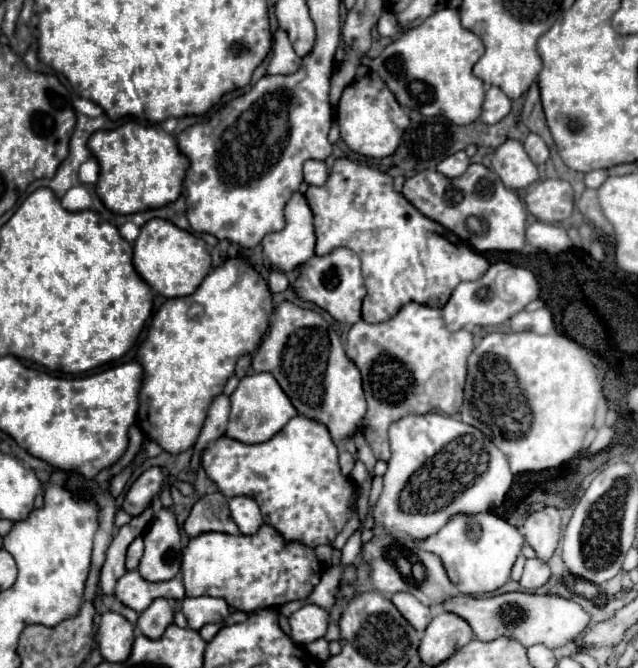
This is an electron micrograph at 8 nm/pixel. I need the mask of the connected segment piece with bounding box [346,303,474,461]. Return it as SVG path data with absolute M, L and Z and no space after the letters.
M406 303L402 309L382 323L366 323L358 321L350 327L348 333L350 345L346 341L346 355L356 363L356 367L362 373L362 389L366 395L366 415L362 419L362 433L372 447L372 453L376 459L388 461L390 459L390 447L388 447L388 427L412 413L430 413L430 411L442 411L446 415L456 415L462 407L464 399L464 381L466 381L466 359L470 351L474 349L472 333L466 329L460 329L456 333L448 331L442 319L442 309L434 309L420 303Z

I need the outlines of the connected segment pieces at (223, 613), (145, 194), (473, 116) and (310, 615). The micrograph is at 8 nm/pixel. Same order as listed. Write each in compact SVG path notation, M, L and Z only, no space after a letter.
M186 597L182 601L182 613L186 615L188 625L198 631L208 623L224 625L230 615L230 607L218 597Z
M126 123L112 131L96 131L88 143L100 165L96 193L104 205L118 213L130 215L146 209L156 209L172 203L182 193L182 181L188 169L188 159L178 151L178 145L162 125Z
M446 7L418 27L404 31L368 65L390 87L400 105L416 109L426 117L444 115L454 125L468 125L478 119L484 101L484 83L472 73L474 63L482 55L484 45L480 37L460 25L456 9Z
M304 605L296 613L288 617L290 623L290 639L298 645L308 645L326 633L330 613L318 605Z

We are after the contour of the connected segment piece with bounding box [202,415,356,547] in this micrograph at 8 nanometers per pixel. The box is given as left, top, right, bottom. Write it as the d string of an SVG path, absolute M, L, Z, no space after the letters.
M304 415L292 417L284 429L280 429L272 439L256 445L240 443L230 437L216 439L204 453L202 465L208 477L220 487L220 491L232 499L236 495L252 497L264 517L264 523L272 525L286 541L300 541L308 547L330 545L336 535L344 529L346 521L354 515L356 503L356 485L350 477L340 473L338 465L338 447L334 445L330 433L322 423L314 423L314 419L306 419Z

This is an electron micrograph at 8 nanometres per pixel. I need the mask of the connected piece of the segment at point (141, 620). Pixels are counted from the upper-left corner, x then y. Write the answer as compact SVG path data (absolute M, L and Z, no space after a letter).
M156 599L150 603L146 611L140 613L136 627L148 639L160 639L172 621L174 621L174 611L170 603L166 599Z

